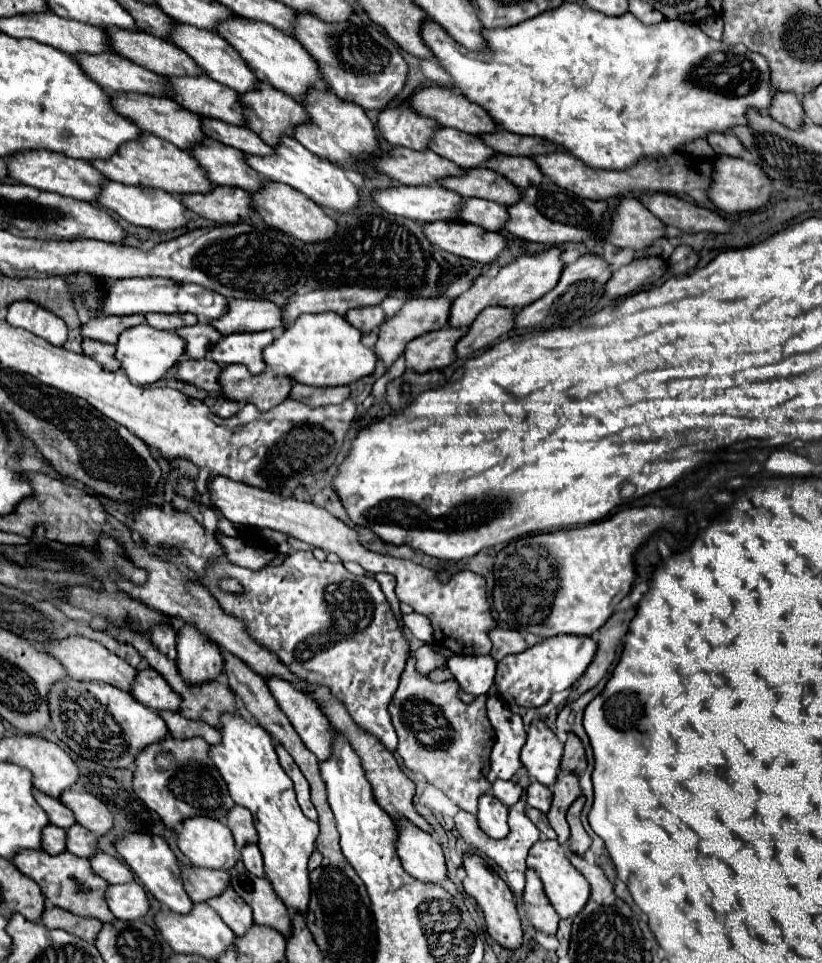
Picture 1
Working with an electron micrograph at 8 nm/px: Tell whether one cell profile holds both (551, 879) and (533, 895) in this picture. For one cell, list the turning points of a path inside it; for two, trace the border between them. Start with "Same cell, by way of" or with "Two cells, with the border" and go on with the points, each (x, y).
Two cells, with the border (528, 868), (534, 870), (535, 874), (538, 874), (538, 877), (542, 880), (547, 902), (550, 902), (551, 908), (556, 910), (561, 919)

